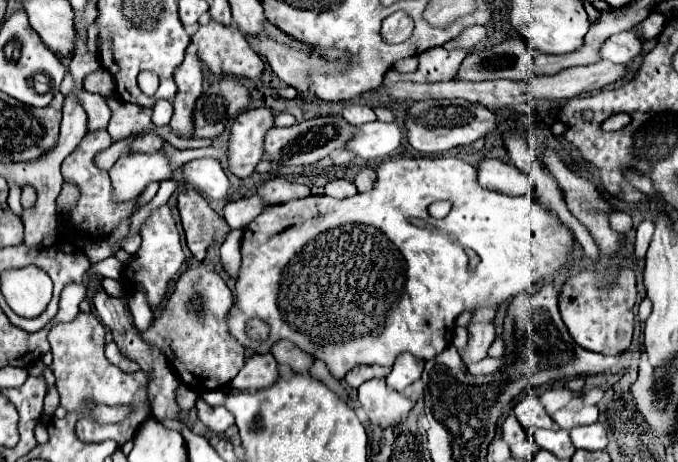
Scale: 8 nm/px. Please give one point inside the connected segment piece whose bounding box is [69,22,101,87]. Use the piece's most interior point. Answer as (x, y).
(84, 62)

